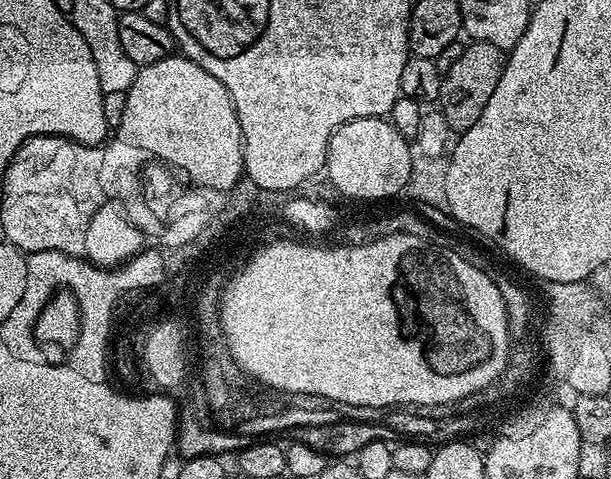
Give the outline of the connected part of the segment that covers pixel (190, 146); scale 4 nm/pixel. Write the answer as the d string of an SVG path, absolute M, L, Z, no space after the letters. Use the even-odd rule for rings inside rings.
M183 55L164 57L158 63L137 68L134 83L125 95L125 110L118 128L118 137L133 144L141 153L165 166L181 169L198 183L233 185L244 173L244 140L238 123L236 108L222 83L198 63Z

